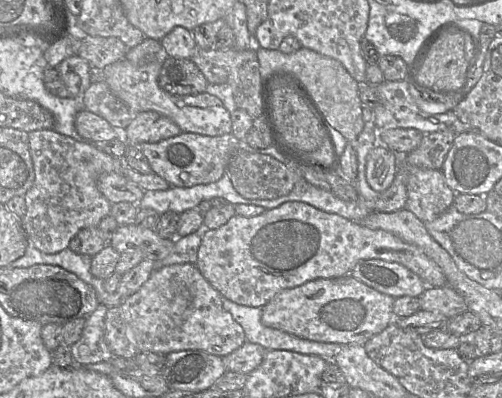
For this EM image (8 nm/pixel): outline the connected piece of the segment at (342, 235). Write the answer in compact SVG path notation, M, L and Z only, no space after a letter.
M300 201L285 202L254 217L235 214L217 229L203 228L196 267L223 297L240 305L262 308L284 289L319 278L331 279L350 275L354 266L365 259L381 259L402 264L417 274L427 287L442 287L447 284L440 267L417 246L404 242L388 231L370 229L359 222L319 210Z

